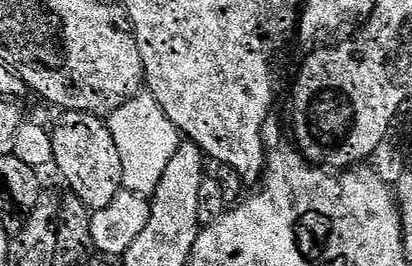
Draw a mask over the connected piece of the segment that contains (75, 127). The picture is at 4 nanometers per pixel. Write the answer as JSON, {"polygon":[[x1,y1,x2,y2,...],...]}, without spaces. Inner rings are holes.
{"polygon":[[63,112,56,127,52,129,53,153,55,168,58,167,67,183,73,188,73,194,80,198,87,210,96,211,108,207,115,197,123,190,123,164,116,148,115,139,107,122,93,113]]}

